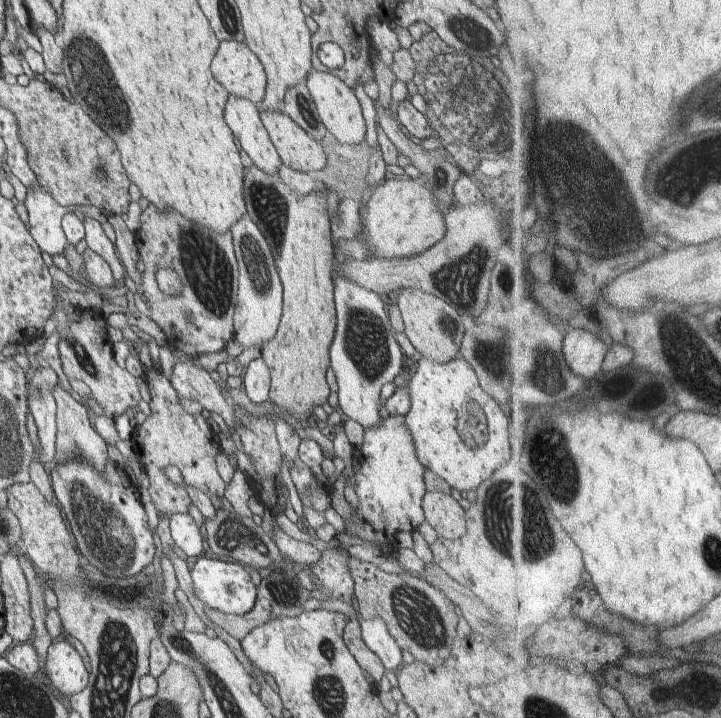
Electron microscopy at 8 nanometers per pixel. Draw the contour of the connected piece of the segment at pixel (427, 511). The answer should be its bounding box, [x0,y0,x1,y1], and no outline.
[421,491,465,541]

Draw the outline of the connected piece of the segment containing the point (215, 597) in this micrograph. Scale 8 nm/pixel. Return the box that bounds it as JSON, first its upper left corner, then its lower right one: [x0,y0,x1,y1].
[190,556,257,614]

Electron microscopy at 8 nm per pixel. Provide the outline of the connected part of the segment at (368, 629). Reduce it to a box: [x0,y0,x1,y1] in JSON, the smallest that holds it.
[360,618,402,671]

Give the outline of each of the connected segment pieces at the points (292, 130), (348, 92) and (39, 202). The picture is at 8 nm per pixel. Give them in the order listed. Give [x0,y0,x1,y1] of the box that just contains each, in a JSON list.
[[259,107,327,175],[306,70,366,144],[24,185,68,257]]

